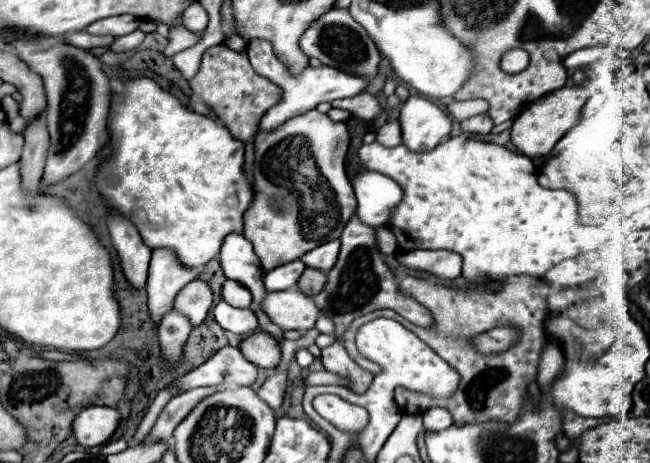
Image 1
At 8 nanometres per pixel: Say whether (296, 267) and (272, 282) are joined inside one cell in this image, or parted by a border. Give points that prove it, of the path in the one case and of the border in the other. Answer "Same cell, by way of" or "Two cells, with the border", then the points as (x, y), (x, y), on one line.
Same cell, by way of (279, 275)

